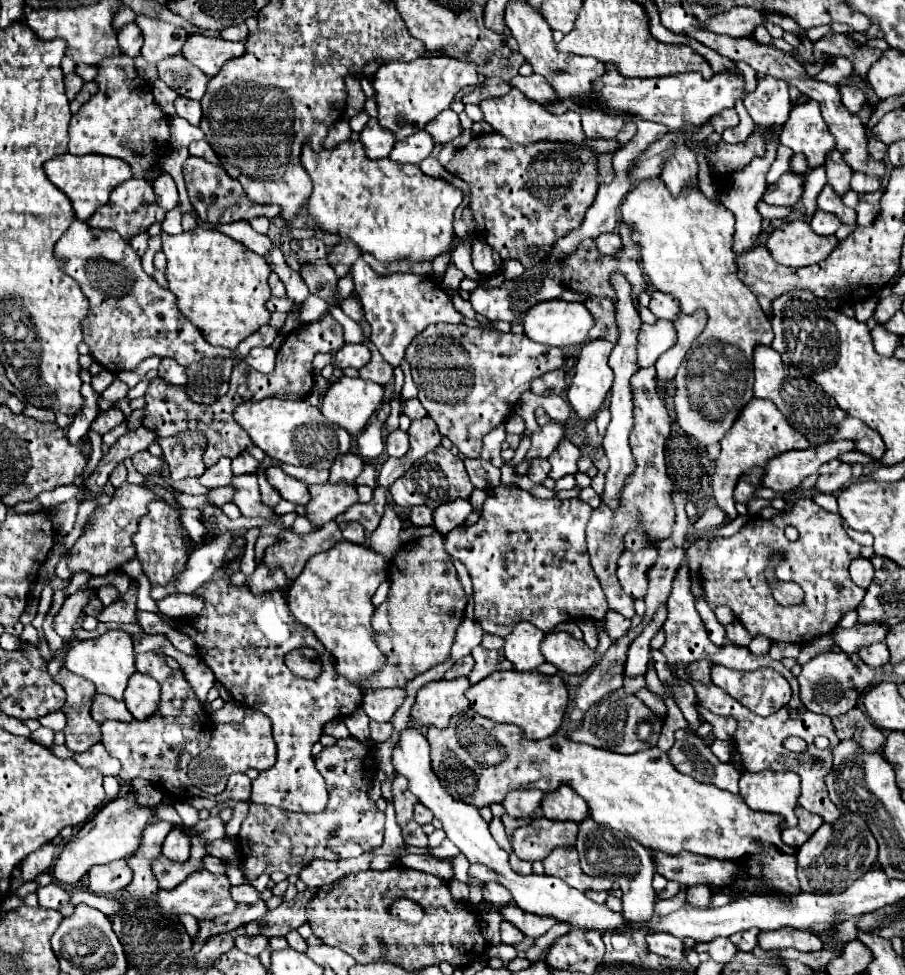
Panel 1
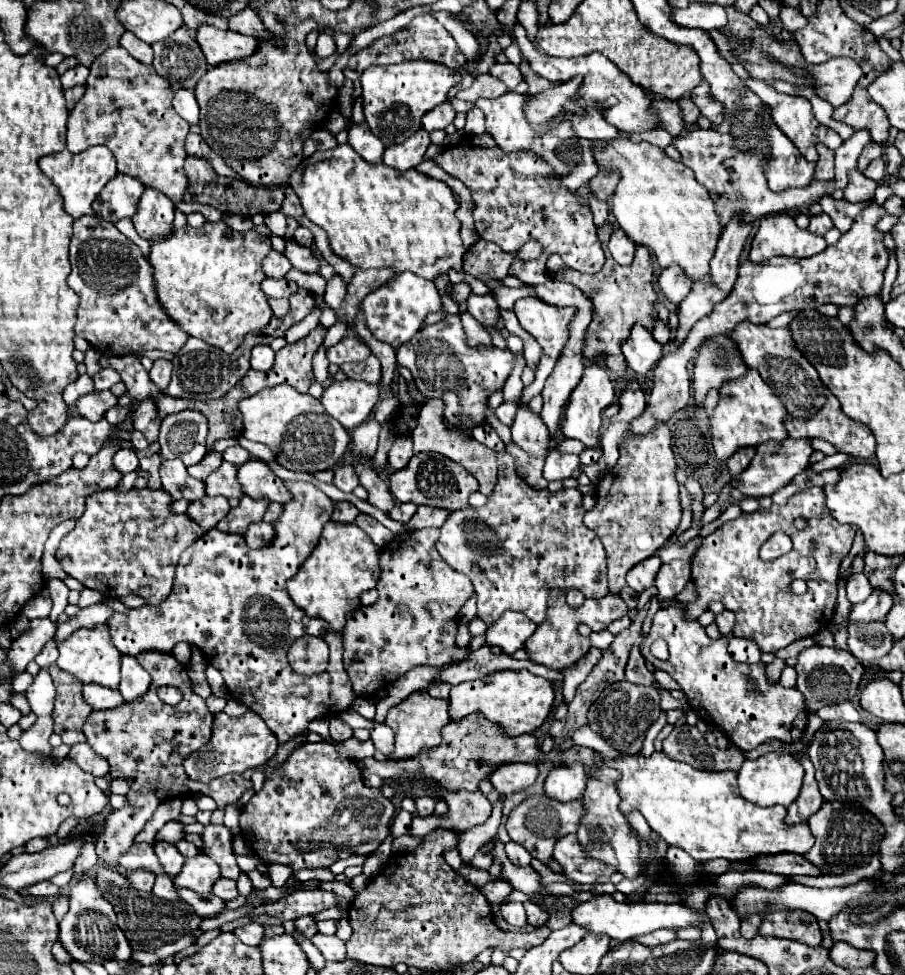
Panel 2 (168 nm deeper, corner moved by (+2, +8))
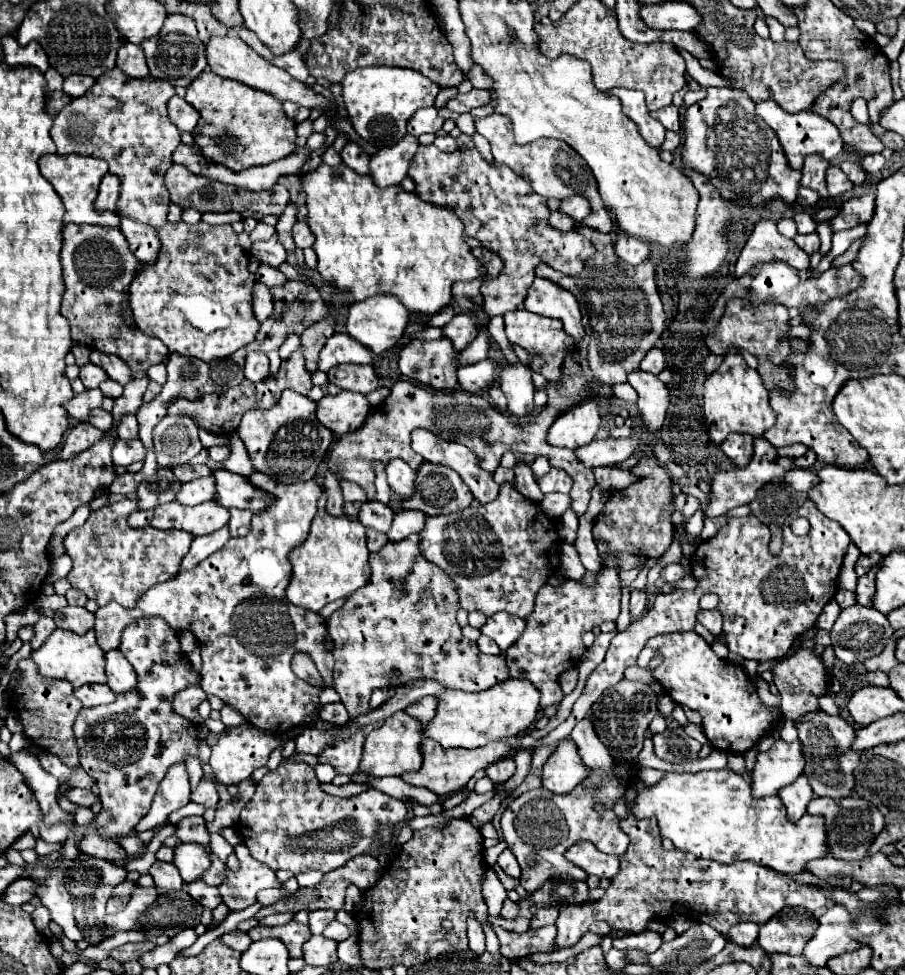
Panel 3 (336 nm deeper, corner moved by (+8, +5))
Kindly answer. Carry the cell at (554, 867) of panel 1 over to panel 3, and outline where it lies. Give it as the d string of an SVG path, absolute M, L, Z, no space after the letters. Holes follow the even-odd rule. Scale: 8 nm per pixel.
M580 841L580 843L572 845L572 847L568 847L564 855L566 855L566 859L570 863L578 865L588 875L596 875L596 877L612 879L616 875L616 871L620 869L616 855L600 853L590 841Z

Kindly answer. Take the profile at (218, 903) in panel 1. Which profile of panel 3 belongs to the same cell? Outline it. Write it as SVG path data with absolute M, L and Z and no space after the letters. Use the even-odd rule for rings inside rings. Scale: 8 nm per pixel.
M180 843L174 847L174 865L184 883L192 883L202 879L204 871L210 867L210 859L202 847L196 847L196 843Z

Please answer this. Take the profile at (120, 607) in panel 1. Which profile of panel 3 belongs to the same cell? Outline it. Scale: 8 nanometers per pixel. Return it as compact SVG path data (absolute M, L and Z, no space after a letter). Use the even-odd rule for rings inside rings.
M64 607L54 613L54 621L60 629L84 635L94 627L94 613L86 607Z

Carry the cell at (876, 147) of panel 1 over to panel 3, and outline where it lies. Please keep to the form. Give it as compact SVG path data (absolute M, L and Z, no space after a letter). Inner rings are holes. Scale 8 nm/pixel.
M844 161L844 163L840 163L840 167L842 167L842 171L850 177L850 181L854 181L854 185L862 185L862 183L864 183L866 173L864 173L864 169L860 167L858 161Z

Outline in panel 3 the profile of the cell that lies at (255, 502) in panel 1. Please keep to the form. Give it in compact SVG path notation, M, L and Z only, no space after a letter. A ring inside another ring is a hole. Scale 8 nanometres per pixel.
M208 475L208 477L194 479L190 483L184 483L180 493L176 495L176 501L184 505L198 505L198 503L212 501L214 497L216 497L216 479Z

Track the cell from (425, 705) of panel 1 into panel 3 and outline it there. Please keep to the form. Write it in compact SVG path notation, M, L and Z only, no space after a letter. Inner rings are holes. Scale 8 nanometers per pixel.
M398 711L396 715L392 715L392 719L386 719L382 727L374 729L366 737L360 771L366 771L368 775L374 775L374 777L386 777L386 775L402 775L406 771L420 769L422 767L422 749L420 749L422 739L424 739L424 723L408 715L406 711Z

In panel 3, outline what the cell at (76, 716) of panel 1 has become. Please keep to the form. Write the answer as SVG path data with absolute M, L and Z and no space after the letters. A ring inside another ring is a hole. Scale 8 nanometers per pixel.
M32 659L20 661L18 669L22 671L24 679L12 693L12 705L18 717L24 721L24 733L32 739L36 747L50 751L54 755L60 755L60 759L64 759L64 763L70 767L78 767L78 747L76 747L72 725L74 725L78 711L82 709L82 703L72 695L74 687L62 679L44 679L38 673L36 663Z

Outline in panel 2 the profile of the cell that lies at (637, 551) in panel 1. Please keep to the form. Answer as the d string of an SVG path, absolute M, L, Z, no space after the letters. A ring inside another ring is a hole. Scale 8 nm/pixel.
M646 558L642 564L636 564L626 580L628 580L628 586L634 588L638 594L642 594L646 588L650 588L654 584L654 578L656 578L656 572L660 570L662 562L658 558Z

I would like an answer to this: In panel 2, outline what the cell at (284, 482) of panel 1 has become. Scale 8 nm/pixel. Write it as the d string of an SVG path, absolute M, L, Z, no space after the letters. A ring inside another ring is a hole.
M256 458L238 466L238 484L242 484L244 496L254 500L266 498L278 504L286 504L288 500L292 500L292 494L288 492L284 482L272 474L266 462Z

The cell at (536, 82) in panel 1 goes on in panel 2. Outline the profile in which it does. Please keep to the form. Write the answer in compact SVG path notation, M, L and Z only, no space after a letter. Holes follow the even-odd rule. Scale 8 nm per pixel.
M508 62L508 64L494 64L494 66L488 70L488 74L500 78L510 90L514 90L518 84L524 82L524 76L520 74L518 66L516 66L516 64L510 64L510 62Z

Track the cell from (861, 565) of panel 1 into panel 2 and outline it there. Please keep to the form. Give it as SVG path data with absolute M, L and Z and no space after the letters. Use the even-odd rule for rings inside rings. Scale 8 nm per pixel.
M854 574L848 582L846 582L846 596L852 604L860 604L864 602L868 596L872 594L870 582L866 580L864 574Z

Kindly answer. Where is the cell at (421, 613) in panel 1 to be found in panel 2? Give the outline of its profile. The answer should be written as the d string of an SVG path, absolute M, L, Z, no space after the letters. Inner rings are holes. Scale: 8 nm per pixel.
M424 528L424 530L408 530L398 534L386 548L382 548L380 556L380 580L376 584L378 600L370 606L358 608L346 616L346 628L342 630L344 638L344 664L354 686L354 694L362 698L362 678L364 678L364 698L370 698L380 688L390 686L402 674L416 666L446 666L450 662L462 662L470 656L468 648L456 646L456 616L464 602L474 594L470 578L462 576L460 572L452 570L434 548L438 540L438 528Z

